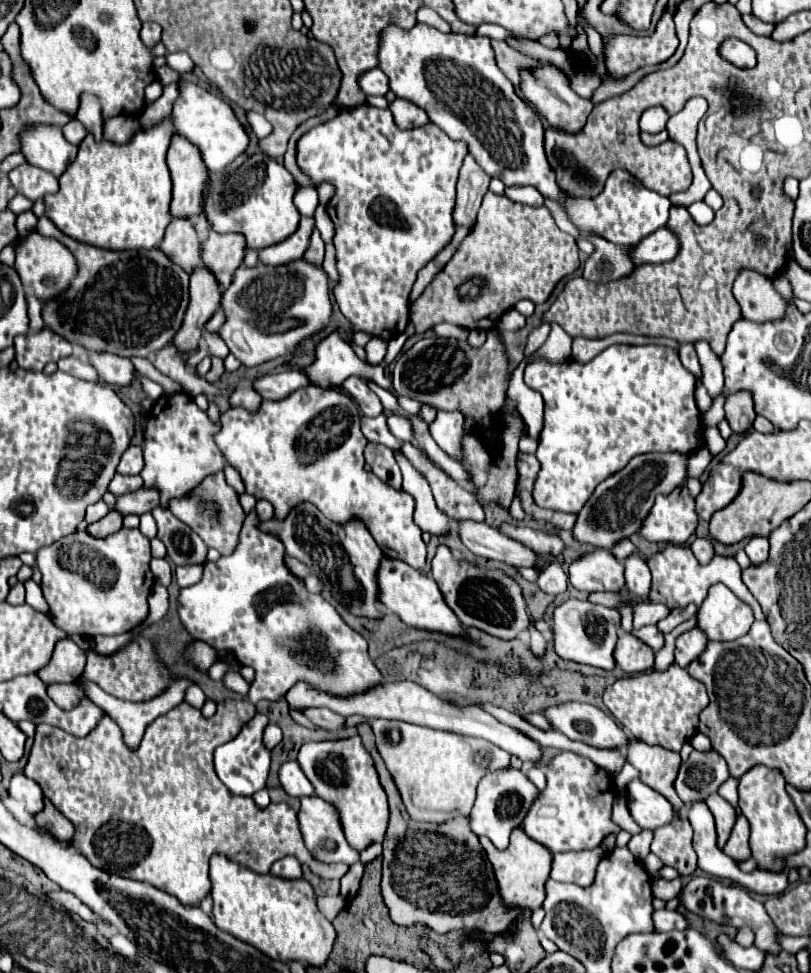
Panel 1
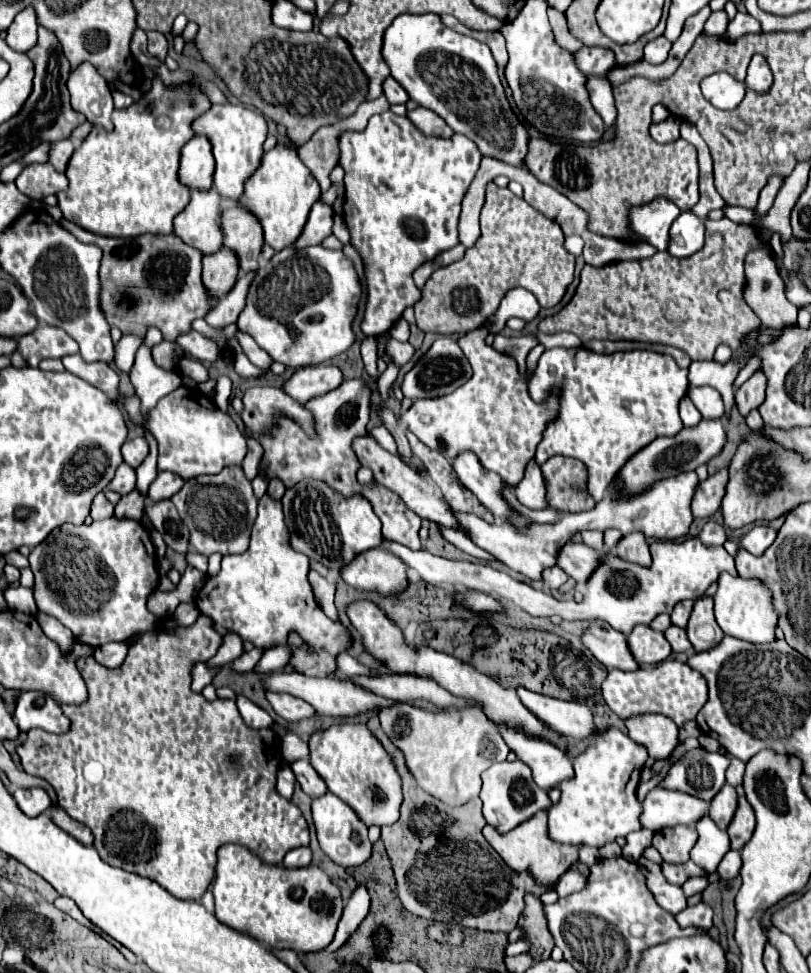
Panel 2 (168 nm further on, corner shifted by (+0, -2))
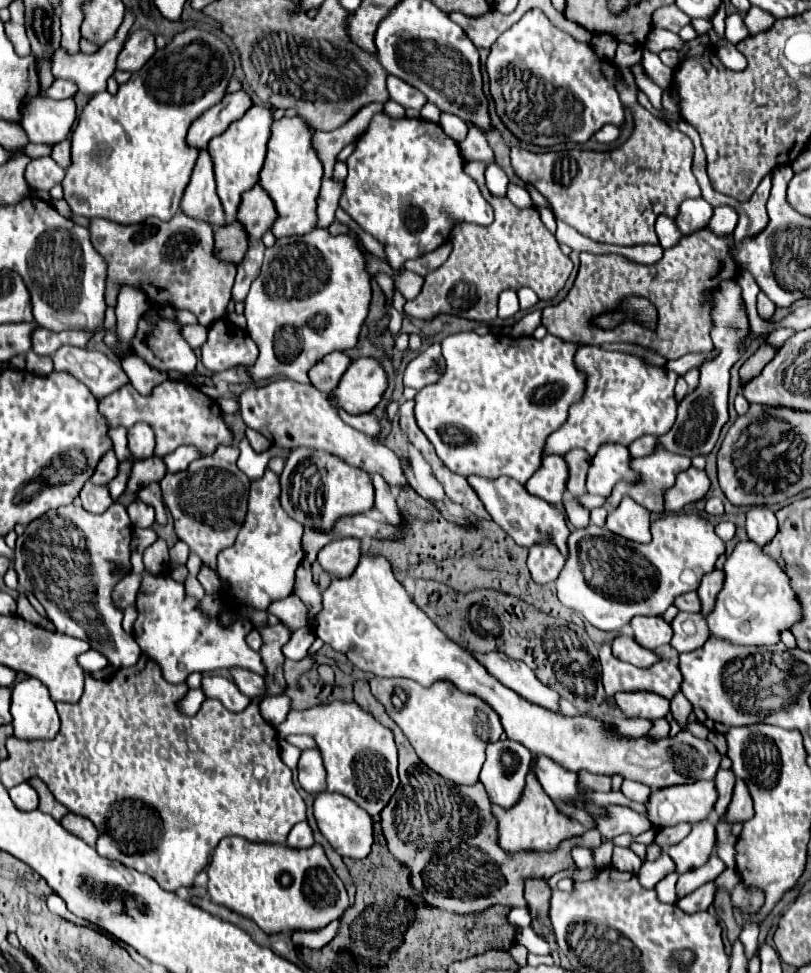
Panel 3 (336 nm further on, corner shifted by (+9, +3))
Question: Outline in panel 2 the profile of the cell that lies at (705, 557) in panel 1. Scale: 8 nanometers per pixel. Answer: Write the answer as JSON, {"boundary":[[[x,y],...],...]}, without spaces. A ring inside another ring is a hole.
{"boundary":[[[708,521],[700,533],[700,541],[704,545],[724,545],[726,541],[726,529],[724,525],[716,523],[716,521]]]}

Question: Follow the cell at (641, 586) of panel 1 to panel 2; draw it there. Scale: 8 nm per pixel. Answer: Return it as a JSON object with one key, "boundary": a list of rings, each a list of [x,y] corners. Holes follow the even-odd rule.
{"boundary":[[[634,531],[630,535],[624,535],[614,547],[612,551],[616,555],[620,555],[626,561],[632,563],[640,563],[644,567],[650,565],[650,543],[646,539],[646,535],[642,535],[642,531]]]}

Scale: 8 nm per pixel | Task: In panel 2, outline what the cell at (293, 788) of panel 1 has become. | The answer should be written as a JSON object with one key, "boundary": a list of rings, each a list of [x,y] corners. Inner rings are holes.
{"boundary":[[[298,759],[292,763],[292,771],[296,775],[298,785],[304,789],[304,793],[308,793],[310,797],[318,797],[324,795],[328,791],[324,779],[320,779],[320,775],[314,771],[314,767],[310,767],[308,759]]]}

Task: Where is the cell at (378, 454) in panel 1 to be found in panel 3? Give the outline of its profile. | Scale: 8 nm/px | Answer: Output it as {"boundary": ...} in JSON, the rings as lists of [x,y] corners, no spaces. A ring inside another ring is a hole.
{"boundary":[[[277,380],[267,386],[249,386],[241,392],[239,398],[243,422],[263,434],[271,444],[279,448],[297,448],[311,446],[317,450],[331,452],[345,460],[347,464],[365,470],[367,474],[381,474],[391,488],[403,490],[407,486],[405,476],[401,474],[399,458],[379,440],[365,436],[351,426],[347,426],[337,410],[333,410],[323,392],[315,390],[311,384],[299,384],[293,380]]]}

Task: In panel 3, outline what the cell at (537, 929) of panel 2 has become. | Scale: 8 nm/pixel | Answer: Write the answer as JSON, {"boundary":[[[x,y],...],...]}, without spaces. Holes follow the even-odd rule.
{"boundary":[[[529,880],[525,882],[525,900],[531,912],[531,926],[535,934],[539,934],[545,940],[551,940],[553,928],[549,922],[549,886],[545,880]]]}

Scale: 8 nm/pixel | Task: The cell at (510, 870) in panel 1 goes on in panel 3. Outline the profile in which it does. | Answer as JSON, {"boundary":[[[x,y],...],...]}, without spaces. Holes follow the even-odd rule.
{"boundary":[[[533,772],[527,774],[527,786],[517,806],[509,810],[493,808],[493,816],[497,818],[497,842],[505,852],[553,852],[563,840],[581,836],[585,832],[581,822],[571,820],[555,810],[553,800],[541,790],[541,784],[537,778],[533,778]]]}

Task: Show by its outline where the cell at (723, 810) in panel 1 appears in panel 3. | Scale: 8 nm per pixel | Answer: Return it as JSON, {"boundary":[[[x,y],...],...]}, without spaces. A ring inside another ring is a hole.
{"boundary":[[[719,770],[715,776],[715,788],[717,788],[717,802],[715,802],[715,814],[723,816],[733,794],[735,786],[735,774],[731,770]]]}

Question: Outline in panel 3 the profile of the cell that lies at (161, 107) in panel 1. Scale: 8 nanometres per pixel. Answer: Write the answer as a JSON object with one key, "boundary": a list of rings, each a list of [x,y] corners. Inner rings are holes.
{"boundary":[[[231,79],[226,89],[225,98],[211,106],[205,114],[201,114],[197,120],[193,120],[193,126],[187,134],[187,144],[197,150],[207,150],[207,144],[217,134],[225,132],[231,122],[241,118],[245,110],[251,106],[249,96],[241,89],[241,82]],[[238,91],[239,92],[236,92]],[[232,93],[233,94],[229,94]]]}

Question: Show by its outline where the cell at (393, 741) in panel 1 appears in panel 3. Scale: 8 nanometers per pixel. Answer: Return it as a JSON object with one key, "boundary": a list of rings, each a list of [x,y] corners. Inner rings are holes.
{"boundary":[[[375,676],[369,684],[371,692],[379,690],[379,696],[375,694],[375,698],[385,706],[385,712],[391,716],[391,720],[403,730],[423,764],[459,786],[471,786],[477,782],[487,744],[497,742],[503,734],[497,714],[493,714],[485,702],[461,694],[449,682],[437,682],[429,688],[423,688],[421,684],[407,678]],[[453,716],[457,716],[457,720]]]}

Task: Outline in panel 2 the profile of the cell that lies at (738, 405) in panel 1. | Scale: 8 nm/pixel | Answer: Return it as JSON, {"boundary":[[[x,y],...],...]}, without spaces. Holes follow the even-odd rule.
{"boundary":[[[756,371],[738,391],[736,391],[736,403],[742,415],[748,415],[748,411],[756,409],[764,401],[766,391],[766,375],[762,371]]]}

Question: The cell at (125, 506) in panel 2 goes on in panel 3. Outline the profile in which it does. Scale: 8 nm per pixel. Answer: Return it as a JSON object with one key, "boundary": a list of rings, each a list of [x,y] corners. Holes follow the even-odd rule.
{"boundary":[[[143,458],[137,460],[131,468],[125,494],[137,494],[143,486],[151,482],[159,482],[165,476],[165,464],[159,458]]]}

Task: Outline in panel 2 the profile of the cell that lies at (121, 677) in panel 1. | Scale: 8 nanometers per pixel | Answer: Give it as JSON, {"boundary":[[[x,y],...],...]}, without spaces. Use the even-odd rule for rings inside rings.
{"boundary":[[[200,615],[196,619],[194,625],[190,627],[180,627],[176,631],[176,635],[162,635],[158,631],[150,631],[144,633],[136,643],[130,645],[128,655],[124,659],[124,663],[118,669],[106,669],[100,663],[94,661],[94,657],[86,657],[80,663],[82,669],[82,677],[88,685],[88,701],[82,705],[64,705],[62,710],[67,713],[67,717],[71,721],[70,731],[64,735],[54,735],[54,733],[46,733],[42,729],[32,729],[28,731],[28,739],[24,743],[20,743],[16,747],[16,753],[22,761],[22,767],[26,773],[34,775],[34,777],[42,777],[46,779],[58,795],[60,807],[76,821],[84,823],[86,827],[92,829],[94,833],[94,847],[98,849],[100,857],[114,865],[114,867],[122,867],[126,871],[134,871],[142,877],[150,877],[152,881],[156,881],[158,885],[162,885],[166,891],[170,891],[174,897],[178,899],[200,899],[204,895],[204,891],[208,889],[208,885],[214,879],[214,867],[216,867],[216,851],[218,847],[226,845],[226,843],[238,843],[248,847],[250,851],[254,851],[256,855],[260,855],[262,861],[270,863],[270,865],[280,865],[284,855],[292,849],[292,847],[300,847],[300,845],[308,845],[308,823],[302,815],[302,811],[286,797],[282,797],[276,791],[276,773],[280,771],[280,763],[282,763],[282,755],[280,755],[280,747],[278,747],[278,739],[272,737],[272,745],[266,741],[266,735],[270,731],[252,731],[250,727],[246,727],[246,723],[242,721],[236,703],[232,703],[230,699],[216,699],[216,701],[206,701],[200,693],[194,693],[190,689],[190,663],[194,661],[204,661],[216,655],[218,647],[222,645],[222,635],[218,635],[218,631],[214,631],[214,625],[210,623],[210,619],[206,619],[204,615]]]}

